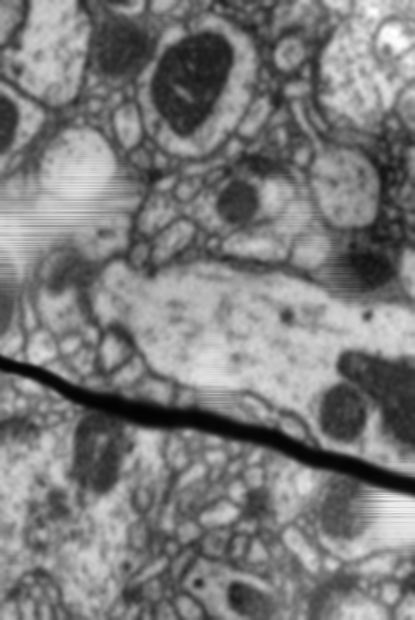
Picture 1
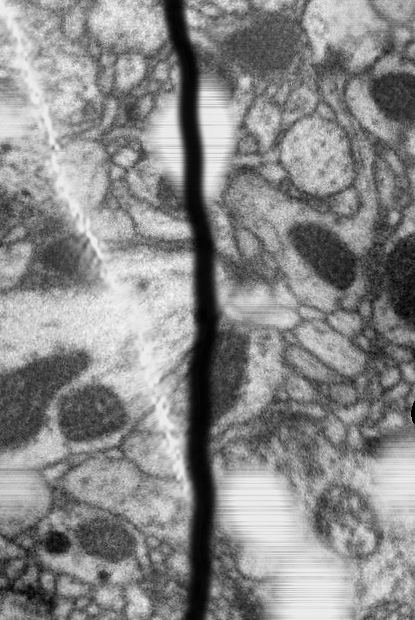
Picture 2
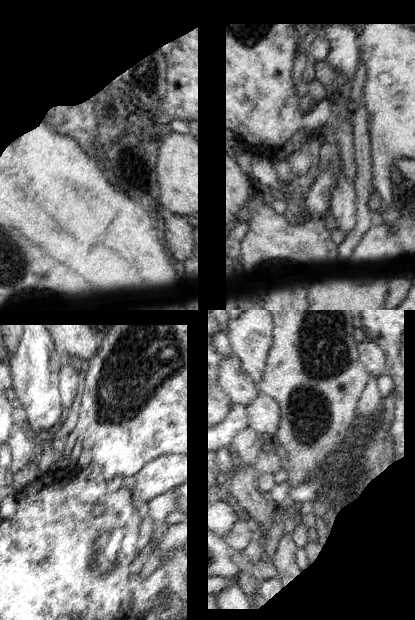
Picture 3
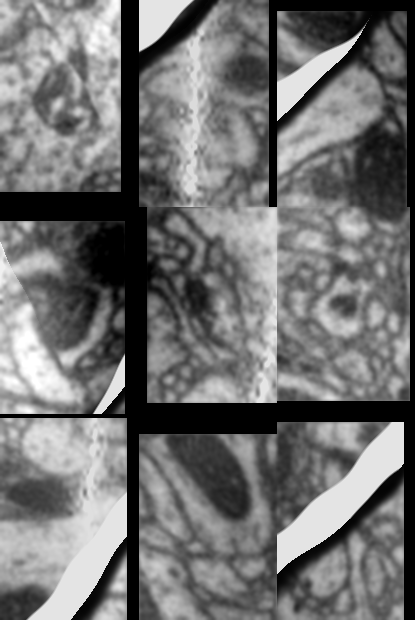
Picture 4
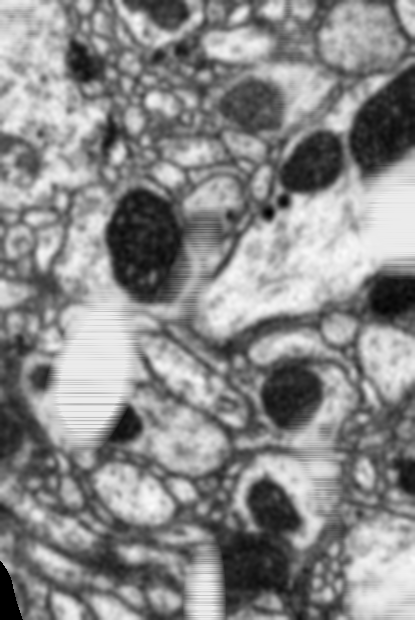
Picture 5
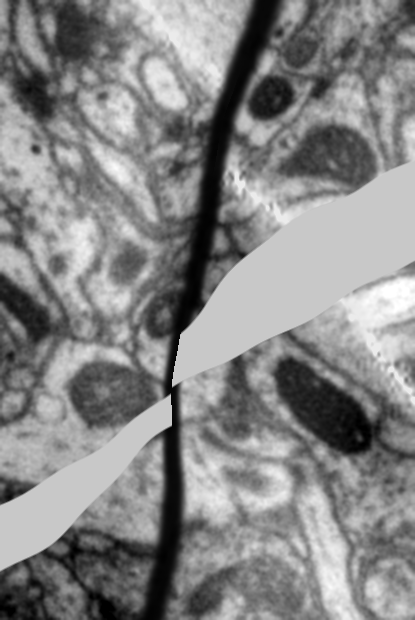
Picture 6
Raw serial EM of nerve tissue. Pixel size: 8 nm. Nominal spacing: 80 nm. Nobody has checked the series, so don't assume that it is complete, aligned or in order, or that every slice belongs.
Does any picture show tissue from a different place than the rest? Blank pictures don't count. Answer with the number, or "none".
6

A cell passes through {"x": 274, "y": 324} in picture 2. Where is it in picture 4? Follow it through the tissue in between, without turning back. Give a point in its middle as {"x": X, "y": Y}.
{"x": 149, "y": 534}

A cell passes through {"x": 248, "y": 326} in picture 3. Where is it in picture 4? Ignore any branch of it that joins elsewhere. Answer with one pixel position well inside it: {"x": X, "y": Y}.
{"x": 170, "y": 517}

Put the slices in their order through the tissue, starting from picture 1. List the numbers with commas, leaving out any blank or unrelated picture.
1, 2, 4, 5, 3

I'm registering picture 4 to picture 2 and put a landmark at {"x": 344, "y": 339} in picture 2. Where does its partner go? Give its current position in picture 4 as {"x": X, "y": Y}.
{"x": 252, "y": 582}

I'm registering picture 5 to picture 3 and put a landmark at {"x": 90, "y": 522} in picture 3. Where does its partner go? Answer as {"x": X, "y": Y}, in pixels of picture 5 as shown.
{"x": 43, "y": 159}

